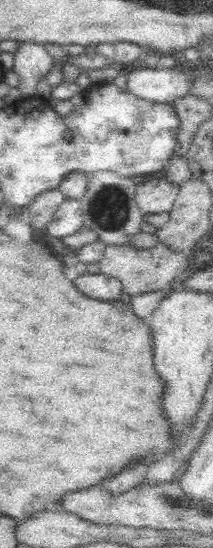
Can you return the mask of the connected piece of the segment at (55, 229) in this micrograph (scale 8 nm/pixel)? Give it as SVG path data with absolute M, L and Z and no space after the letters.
M65 199L58 207L52 221L46 226L46 235L63 239L74 235L83 226L83 211L79 201Z

